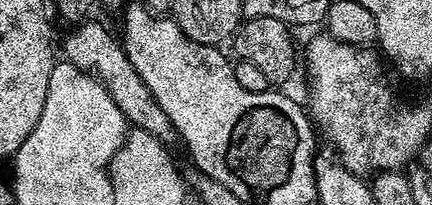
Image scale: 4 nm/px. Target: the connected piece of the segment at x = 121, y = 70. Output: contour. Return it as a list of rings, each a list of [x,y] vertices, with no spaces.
[[[86,19],[68,29],[69,33],[65,36],[64,59],[79,70],[94,76],[107,90],[107,94],[111,94],[115,106],[119,106],[119,110],[133,128],[141,128],[163,145],[173,146],[173,143],[176,145],[179,137],[171,118],[163,114],[159,102],[155,102],[151,90],[147,90],[143,78],[139,78],[135,66],[131,66],[120,39],[114,33],[112,36],[99,21],[93,19]]]

